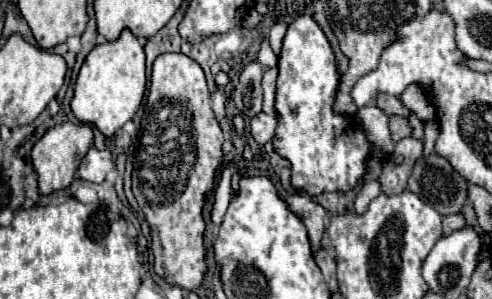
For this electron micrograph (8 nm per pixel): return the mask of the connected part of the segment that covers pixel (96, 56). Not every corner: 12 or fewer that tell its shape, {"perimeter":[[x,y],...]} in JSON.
{"perimeter":[[128,29],[96,45],[70,107],[112,137],[144,97],[144,49]]}

